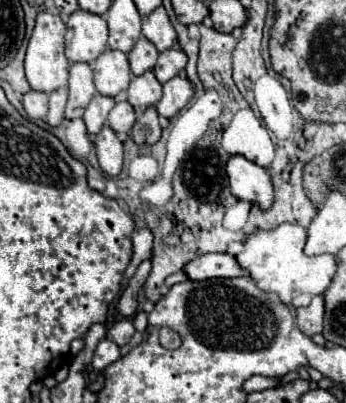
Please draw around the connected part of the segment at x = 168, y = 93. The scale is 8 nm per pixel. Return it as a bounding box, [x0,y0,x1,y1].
[157,76,195,118]

